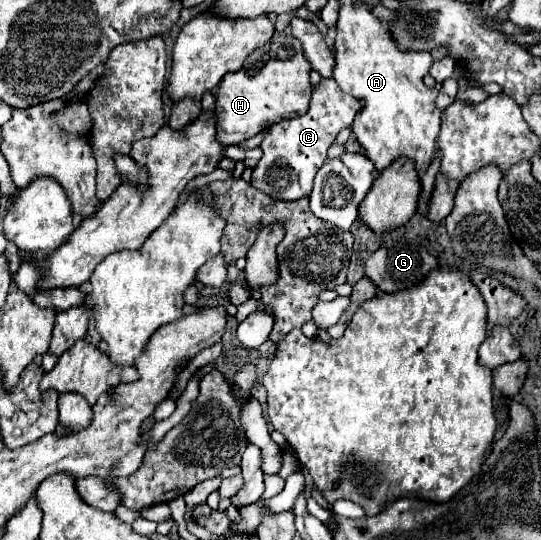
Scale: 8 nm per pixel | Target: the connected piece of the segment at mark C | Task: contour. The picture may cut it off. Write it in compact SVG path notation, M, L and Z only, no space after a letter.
M321 80L321 84L313 90L307 114L273 124L273 128L269 128L269 132L261 140L259 146L263 150L263 156L253 168L251 186L263 190L275 200L297 200L309 196L313 188L313 178L323 166L329 146L343 128L353 126L353 118L357 112L359 102L345 94L335 84L335 80Z

